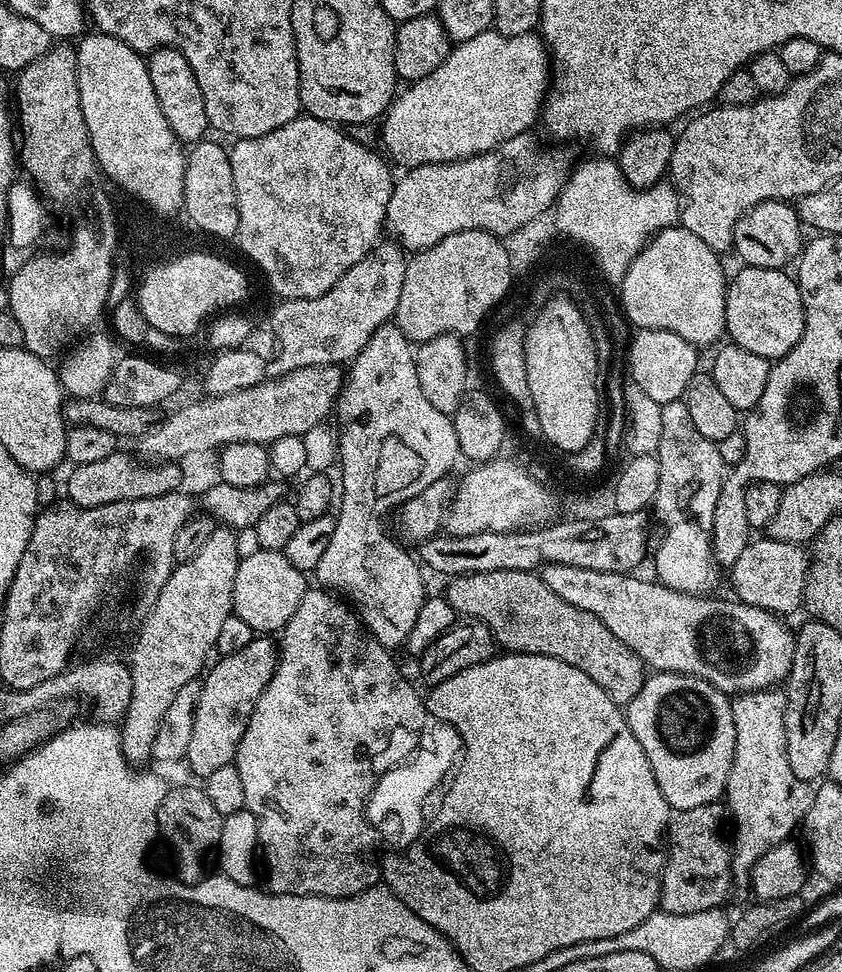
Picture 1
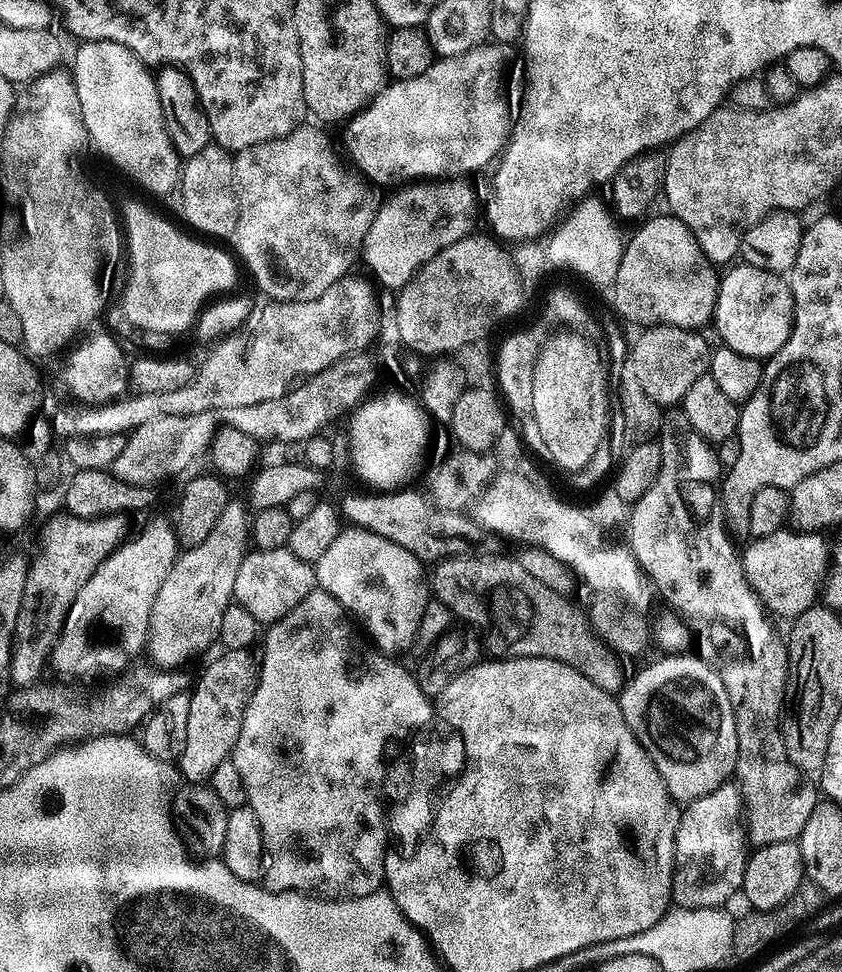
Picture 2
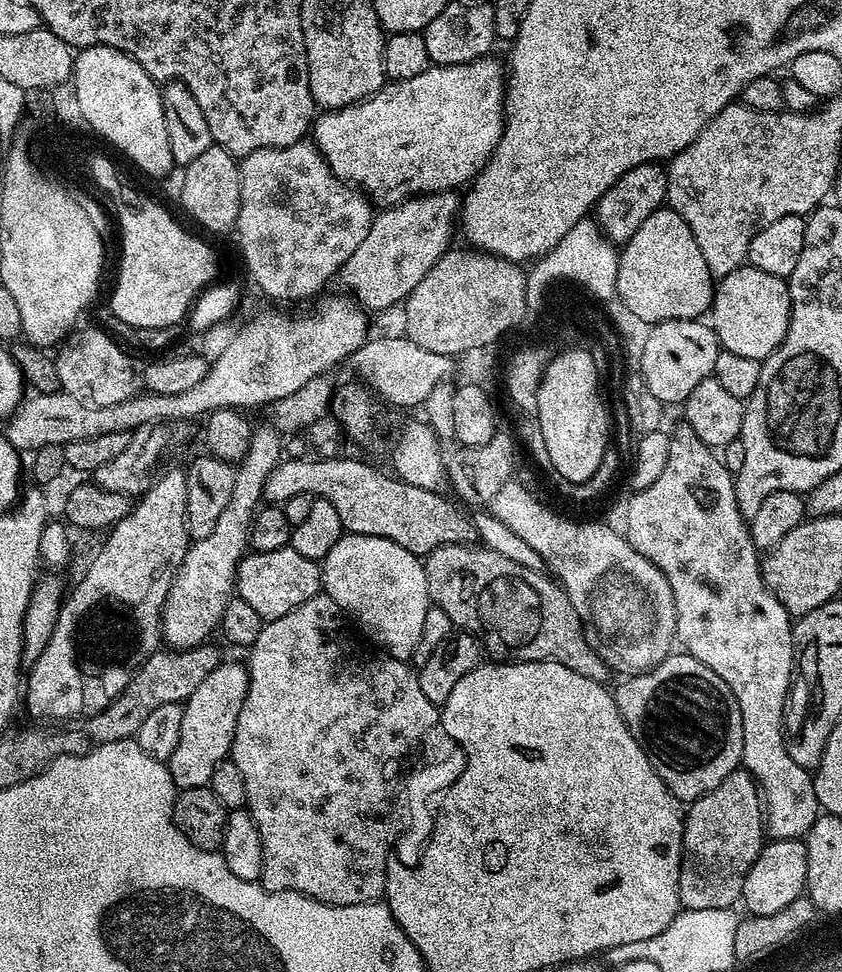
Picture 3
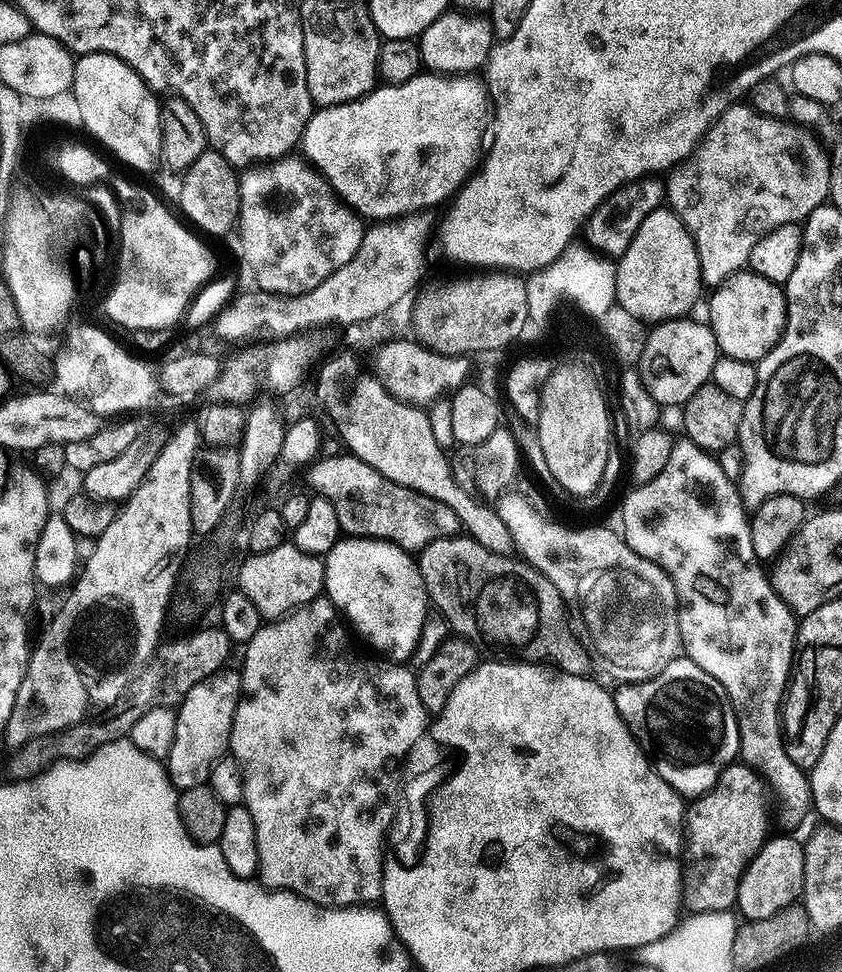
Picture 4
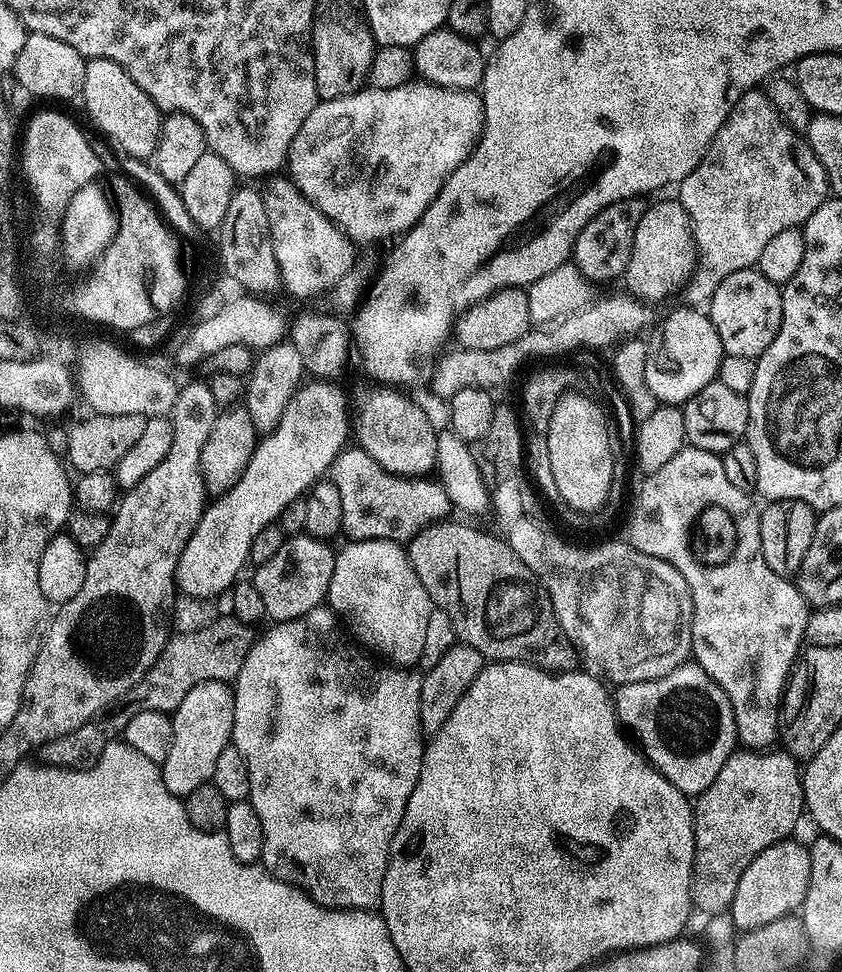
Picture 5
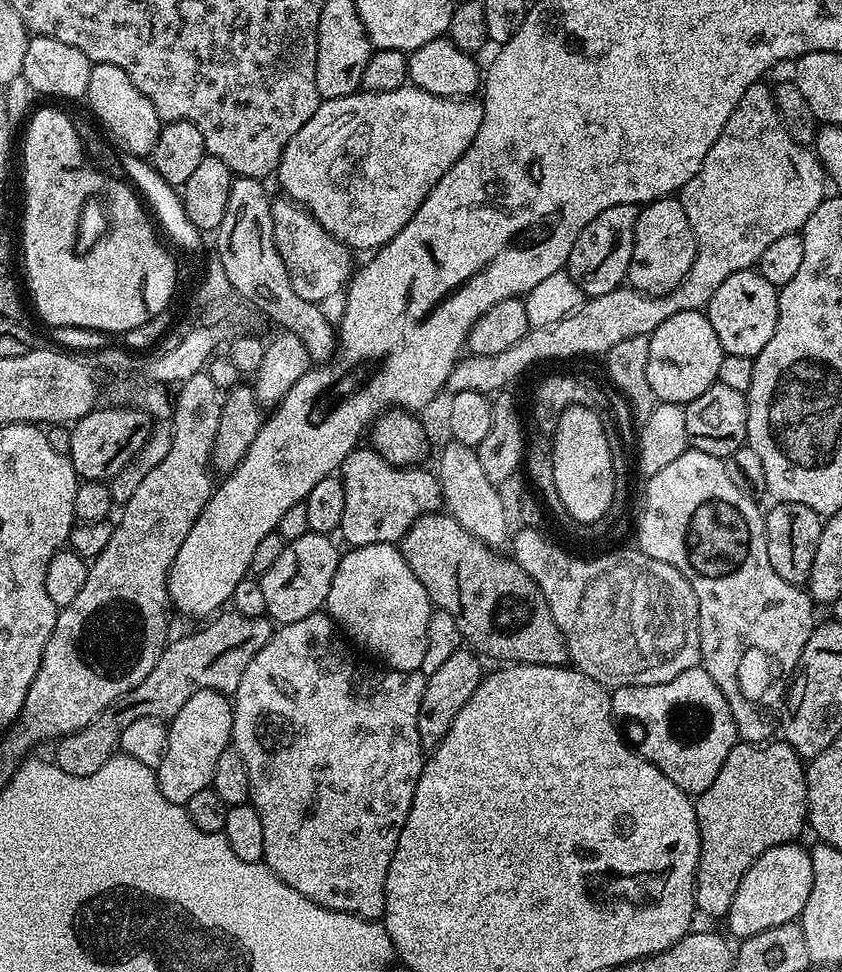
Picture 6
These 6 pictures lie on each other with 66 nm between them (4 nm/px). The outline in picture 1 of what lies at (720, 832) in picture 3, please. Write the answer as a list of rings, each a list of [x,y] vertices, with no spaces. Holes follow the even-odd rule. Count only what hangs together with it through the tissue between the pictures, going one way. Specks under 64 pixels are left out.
[[[715,802],[706,806],[694,806],[694,810],[676,812],[668,821],[664,872],[660,875],[659,907],[670,915],[696,914],[698,911],[720,908],[728,896],[728,890],[734,886],[729,845],[725,841],[723,844],[716,833],[716,827],[720,824],[720,812],[722,816],[721,805]]]

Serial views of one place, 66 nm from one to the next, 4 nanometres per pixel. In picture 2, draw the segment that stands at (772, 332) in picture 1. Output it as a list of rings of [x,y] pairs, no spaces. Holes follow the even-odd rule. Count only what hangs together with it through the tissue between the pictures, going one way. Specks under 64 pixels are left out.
[[[743,262],[733,263],[725,272],[728,273],[720,276],[714,317],[716,332],[720,335],[719,343],[747,356],[773,356],[782,350],[792,333],[792,313],[796,307],[787,279],[779,272],[758,270],[758,266]]]

